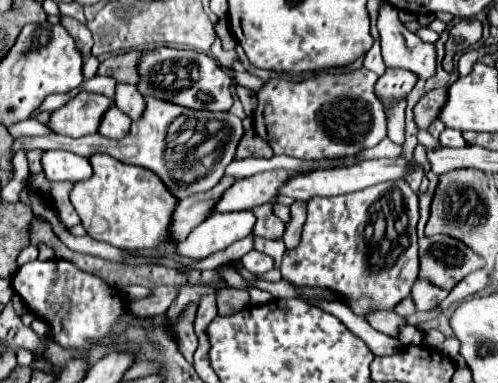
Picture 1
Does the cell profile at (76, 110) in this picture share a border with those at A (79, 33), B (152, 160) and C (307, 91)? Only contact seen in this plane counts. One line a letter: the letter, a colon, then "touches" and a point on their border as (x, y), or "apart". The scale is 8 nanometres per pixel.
A: apart
B: touches (74, 137)
C: apart

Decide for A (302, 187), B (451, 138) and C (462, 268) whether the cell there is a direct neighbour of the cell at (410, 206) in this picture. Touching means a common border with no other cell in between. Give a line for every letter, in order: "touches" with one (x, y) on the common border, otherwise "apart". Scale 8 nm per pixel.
A: touches (337, 195)
B: apart
C: touches (418, 259)

